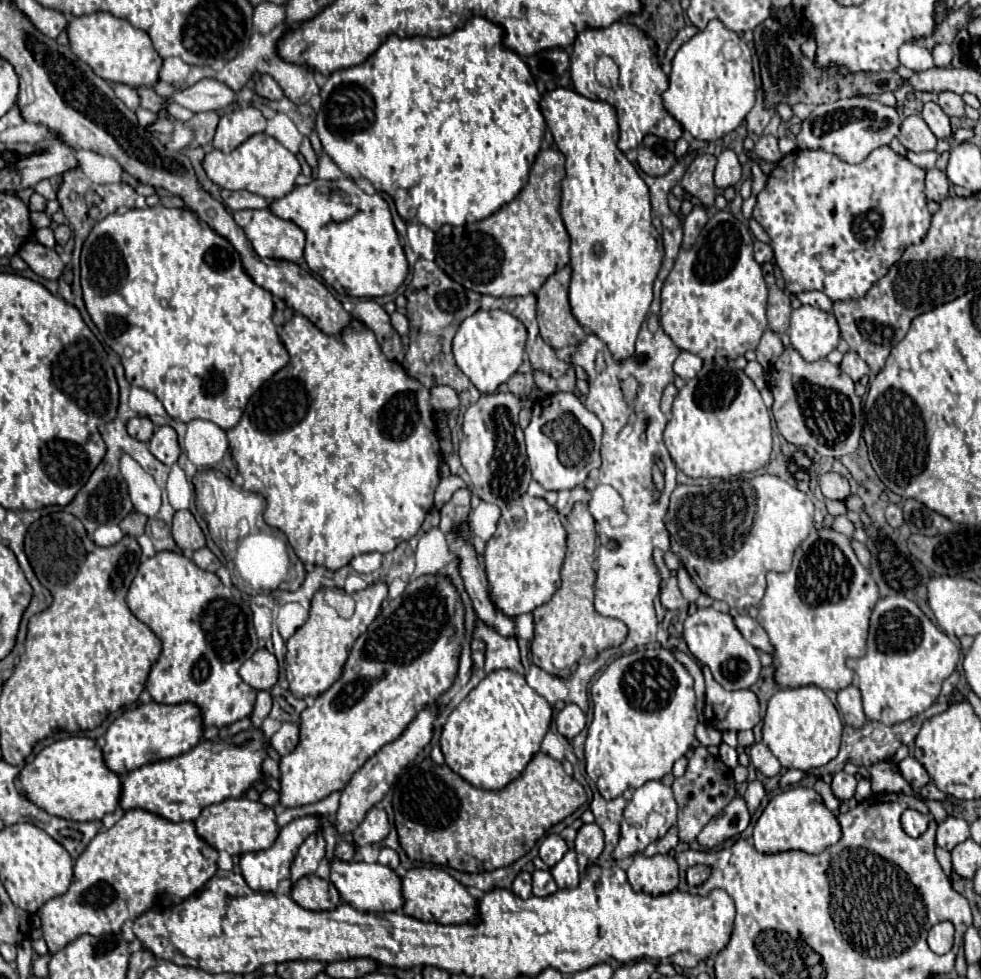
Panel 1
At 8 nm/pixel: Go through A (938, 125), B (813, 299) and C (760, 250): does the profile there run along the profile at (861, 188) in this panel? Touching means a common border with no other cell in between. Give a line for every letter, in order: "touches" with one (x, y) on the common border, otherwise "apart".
A: apart
B: touches (817, 290)
C: touches (773, 251)

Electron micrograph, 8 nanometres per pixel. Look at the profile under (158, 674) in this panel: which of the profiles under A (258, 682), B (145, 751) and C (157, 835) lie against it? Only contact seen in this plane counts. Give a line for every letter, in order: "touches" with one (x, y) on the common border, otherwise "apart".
A: touches (241, 676)
B: touches (184, 702)
C: apart

